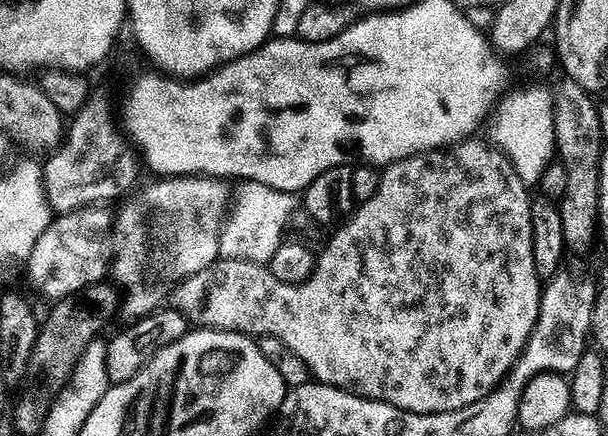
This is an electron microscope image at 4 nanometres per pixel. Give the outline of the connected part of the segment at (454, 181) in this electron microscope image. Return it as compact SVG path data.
M468 140L450 148L416 154L413 158L392 162L386 167L379 180L377 196L362 203L355 219L332 236L327 251L318 255L315 273L307 282L291 286L277 280L277 276L271 274L266 265L220 260L206 273L193 275L177 286L174 291L174 309L182 313L189 323L203 328L225 330L229 333L250 332L255 336L266 335L268 338L281 340L298 358L305 360L314 381L336 386L338 390L349 390L360 398L384 402L405 411L406 414L444 414L463 410L466 406L483 401L502 384L508 371L514 369L515 363L522 357L538 322L545 286L537 272L533 256L533 201L527 195L530 194L529 188L522 182L521 176L514 170L513 164L503 151L483 142L482 146L475 141Z

